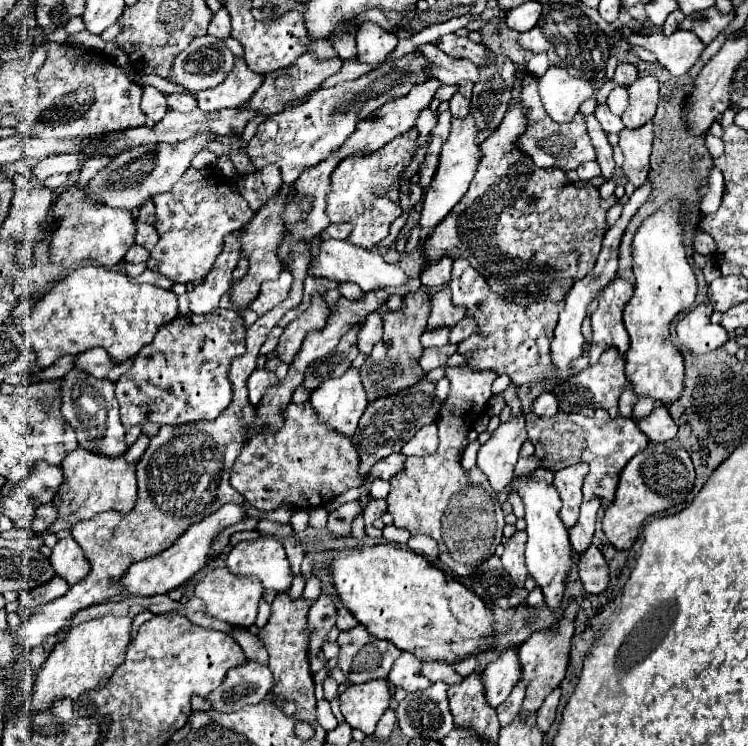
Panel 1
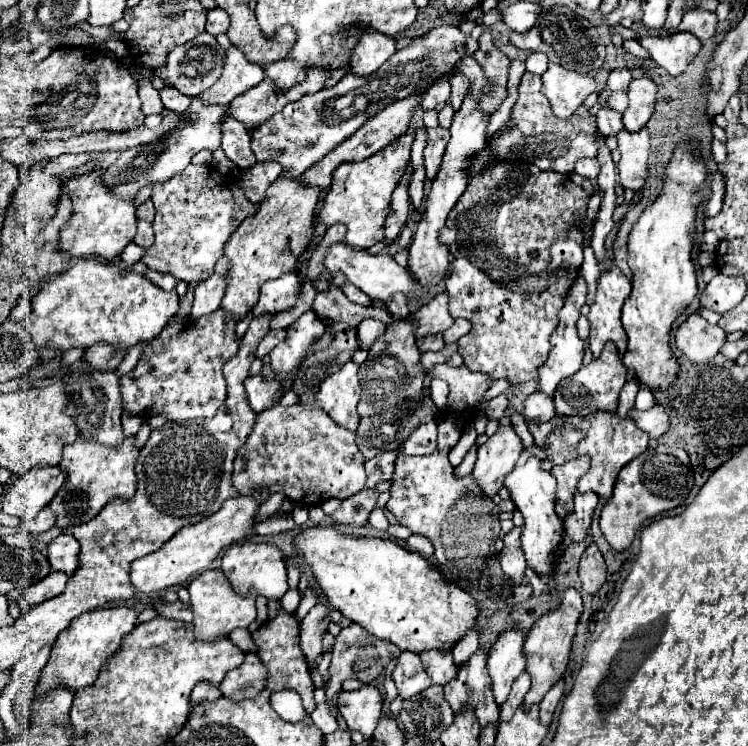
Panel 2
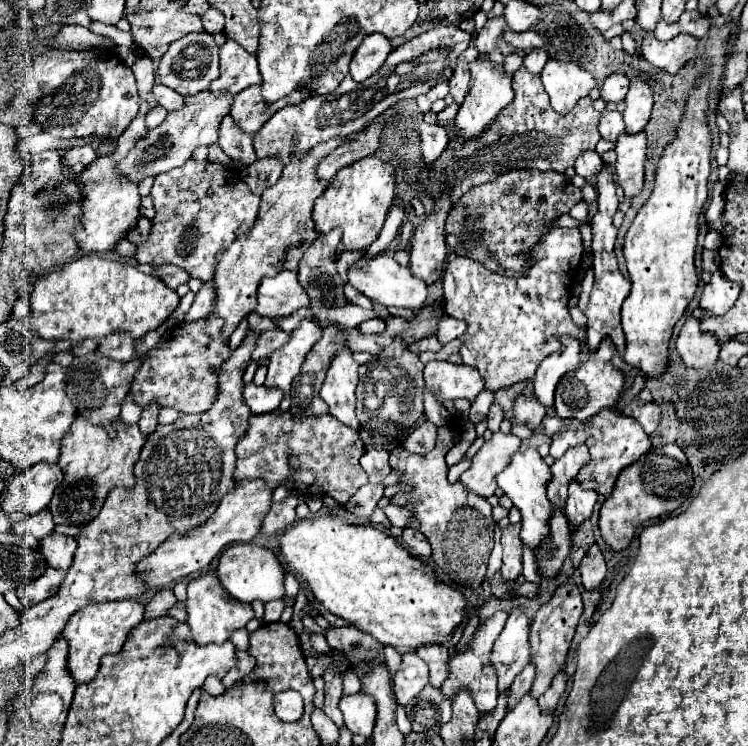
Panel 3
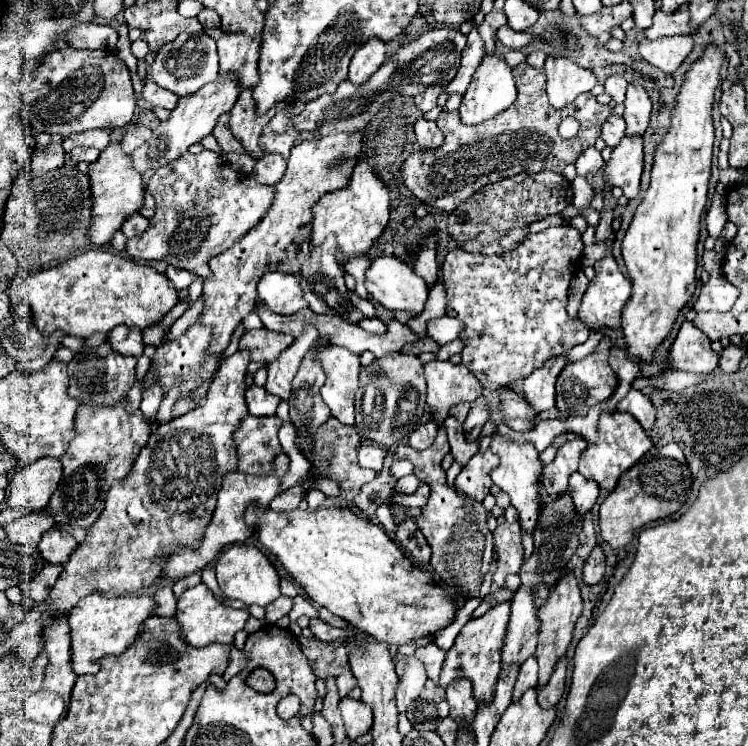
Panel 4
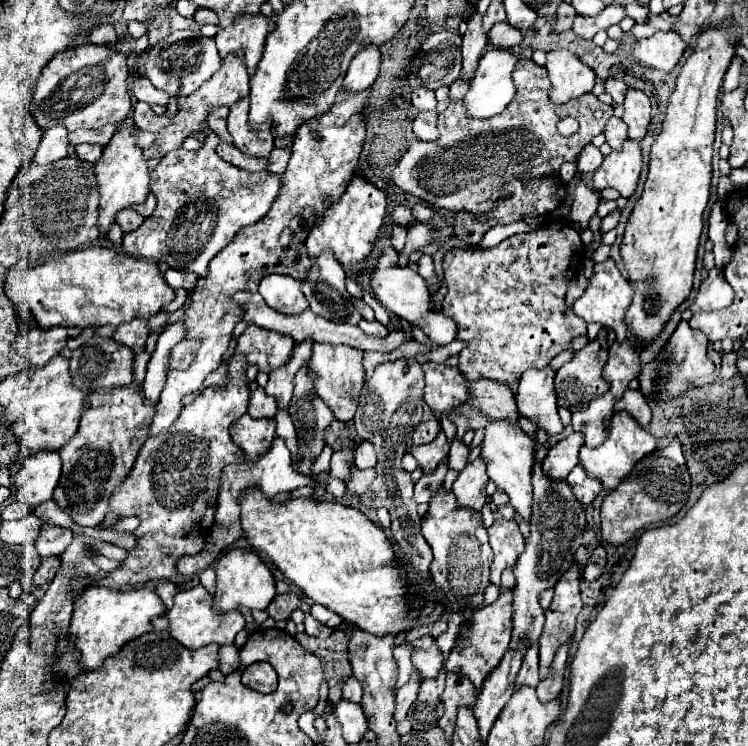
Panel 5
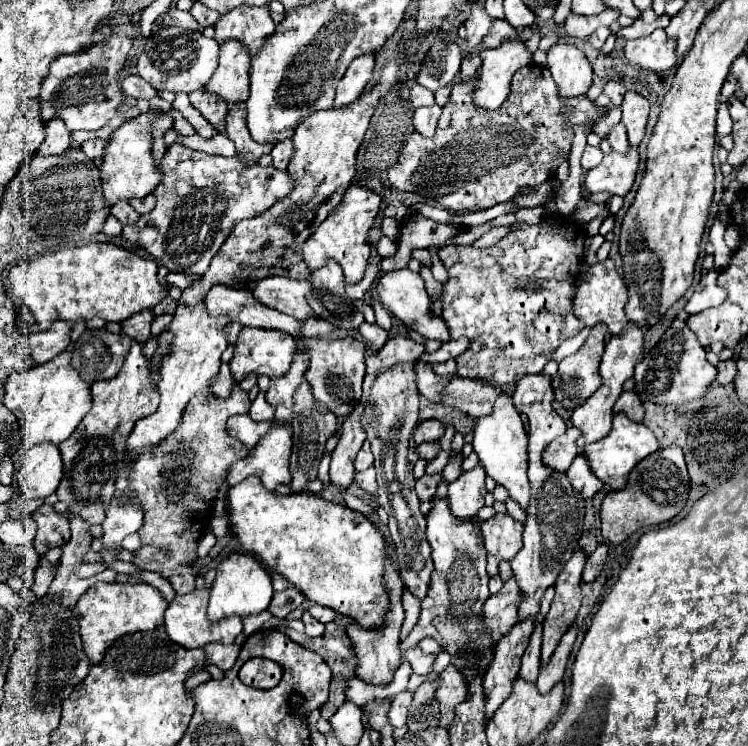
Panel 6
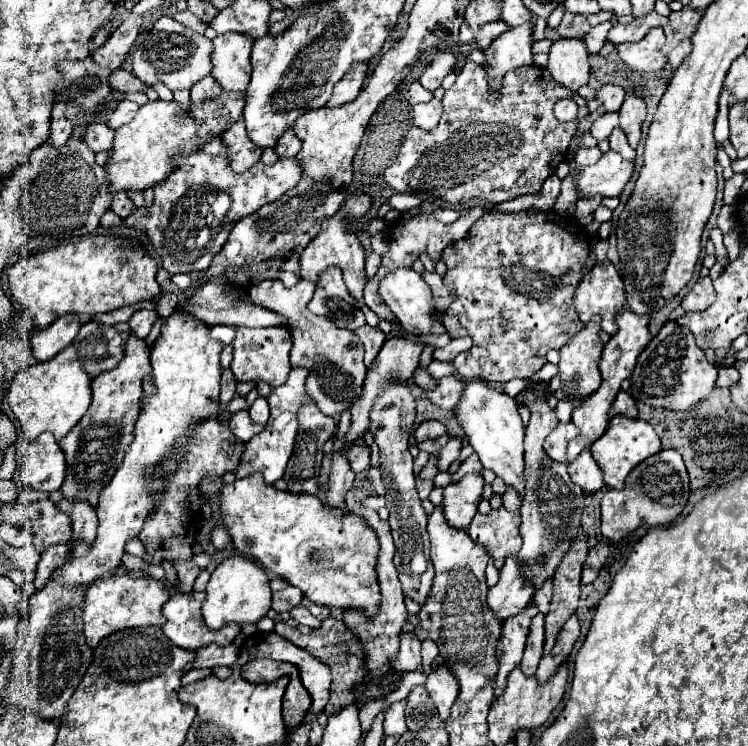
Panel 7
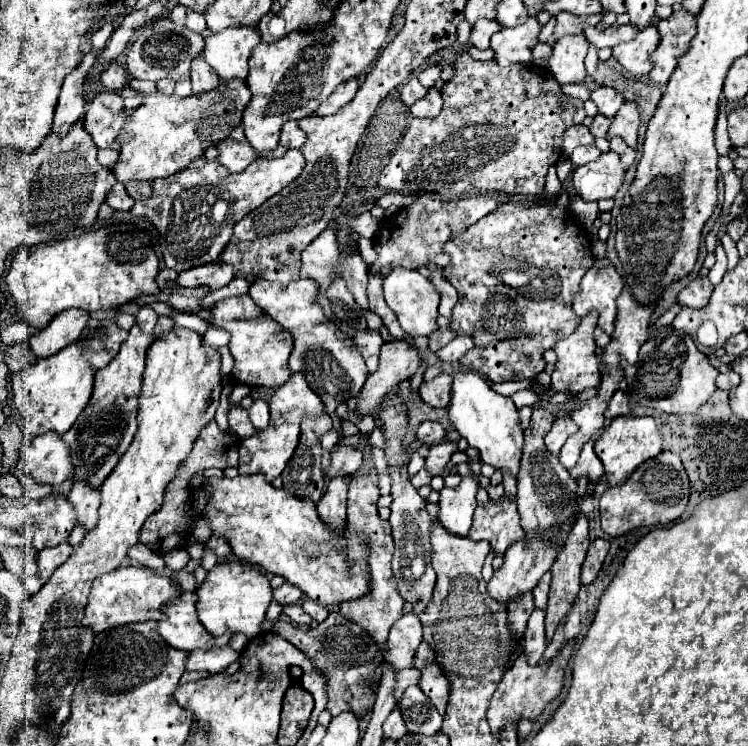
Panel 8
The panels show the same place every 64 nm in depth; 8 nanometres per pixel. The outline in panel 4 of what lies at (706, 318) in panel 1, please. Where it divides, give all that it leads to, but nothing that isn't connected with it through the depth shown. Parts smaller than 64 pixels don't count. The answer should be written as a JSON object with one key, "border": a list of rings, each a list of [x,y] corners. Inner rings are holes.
{"border":[[[684,322],[680,326],[680,332],[678,332],[672,348],[670,348],[668,368],[664,372],[682,370],[682,372],[692,372],[692,374],[710,374],[710,372],[714,372],[716,366],[718,366],[718,354],[710,348],[708,336],[704,336],[704,332],[700,332],[692,322]]]}

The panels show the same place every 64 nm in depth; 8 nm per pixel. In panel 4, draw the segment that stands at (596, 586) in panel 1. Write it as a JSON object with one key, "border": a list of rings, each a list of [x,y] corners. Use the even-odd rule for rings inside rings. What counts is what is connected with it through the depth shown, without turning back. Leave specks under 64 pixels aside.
{"border":[[[596,546],[592,550],[592,554],[588,556],[588,560],[584,562],[584,582],[586,584],[598,584],[604,576],[604,568],[606,568],[606,558],[600,546]]]}

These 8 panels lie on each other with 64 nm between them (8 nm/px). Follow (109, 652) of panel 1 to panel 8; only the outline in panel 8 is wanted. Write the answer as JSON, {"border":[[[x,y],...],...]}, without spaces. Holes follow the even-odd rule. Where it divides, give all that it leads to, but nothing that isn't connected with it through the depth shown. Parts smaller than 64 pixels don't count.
{"border":[[[146,566],[116,568],[112,572],[96,576],[96,580],[92,582],[92,588],[88,594],[88,604],[86,604],[86,614],[84,614],[82,622],[86,626],[90,626],[94,630],[94,634],[98,634],[98,632],[104,632],[108,628],[120,626],[120,624],[160,620],[160,608],[166,602],[176,600],[180,594],[182,592],[170,582],[170,578],[158,574],[156,570],[150,570]]]}

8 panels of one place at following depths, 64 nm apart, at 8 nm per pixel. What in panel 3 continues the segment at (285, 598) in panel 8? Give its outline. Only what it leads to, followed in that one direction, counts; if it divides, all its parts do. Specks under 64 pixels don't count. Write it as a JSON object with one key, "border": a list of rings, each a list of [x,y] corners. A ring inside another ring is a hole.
{"border":[[[280,598],[280,600],[272,600],[266,604],[266,614],[264,614],[264,622],[278,622],[280,620],[280,614],[284,612],[286,608],[286,602]]]}

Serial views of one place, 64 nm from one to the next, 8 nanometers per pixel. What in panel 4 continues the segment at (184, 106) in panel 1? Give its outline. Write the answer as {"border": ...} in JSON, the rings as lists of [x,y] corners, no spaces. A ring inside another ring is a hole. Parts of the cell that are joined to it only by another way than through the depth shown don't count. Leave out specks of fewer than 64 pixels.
{"border":[[[146,80],[144,86],[142,86],[142,98],[146,102],[150,102],[152,106],[160,106],[160,108],[168,108],[168,110],[174,110],[176,104],[178,104],[178,96],[164,90],[164,88],[158,88],[152,80]]]}

